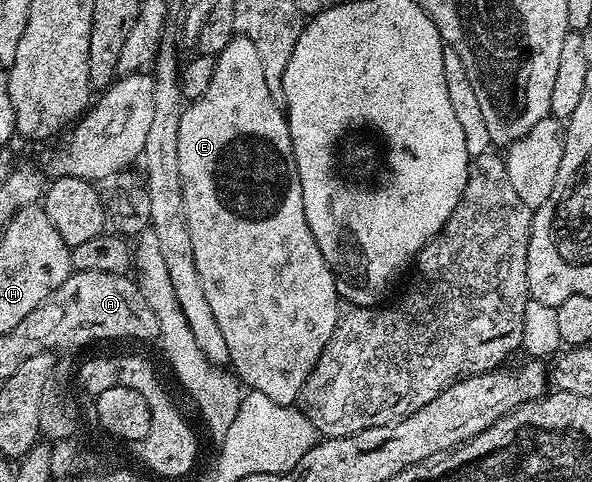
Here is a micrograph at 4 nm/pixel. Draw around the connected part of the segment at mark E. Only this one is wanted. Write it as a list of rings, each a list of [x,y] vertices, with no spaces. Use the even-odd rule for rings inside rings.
[[[239,36],[232,38],[222,52],[215,55],[214,76],[210,80],[210,88],[202,92],[200,98],[191,99],[184,107],[184,114],[178,124],[178,172],[182,176],[182,200],[186,212],[186,224],[190,228],[190,244],[194,247],[194,268],[198,268],[198,277],[202,279],[202,288],[206,292],[206,300],[214,312],[214,320],[218,320],[218,328],[226,340],[228,360],[235,377],[249,391],[257,390],[270,396],[274,404],[292,406],[299,399],[302,388],[314,368],[314,364],[322,356],[326,344],[340,318],[342,299],[336,291],[336,278],[332,269],[326,264],[318,244],[314,240],[314,232],[310,232],[310,224],[306,224],[306,208],[302,208],[302,180],[298,180],[298,168],[294,160],[294,148],[290,144],[290,128],[285,107],[270,96],[270,88],[266,88],[266,75],[262,72],[262,59],[258,57],[258,48],[250,44],[250,40]]]

